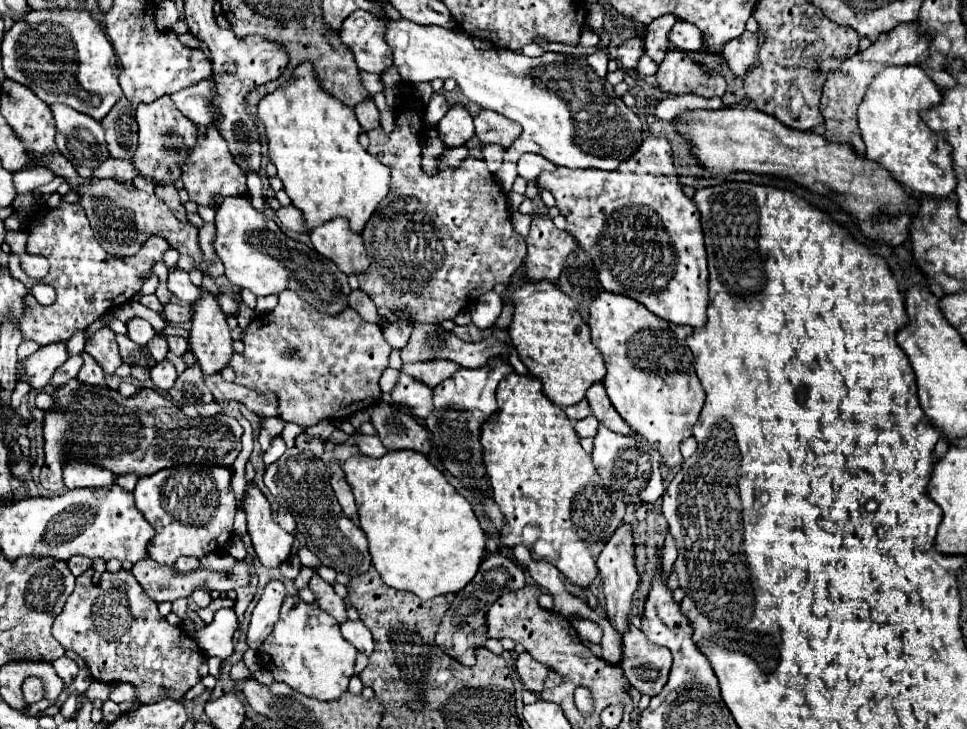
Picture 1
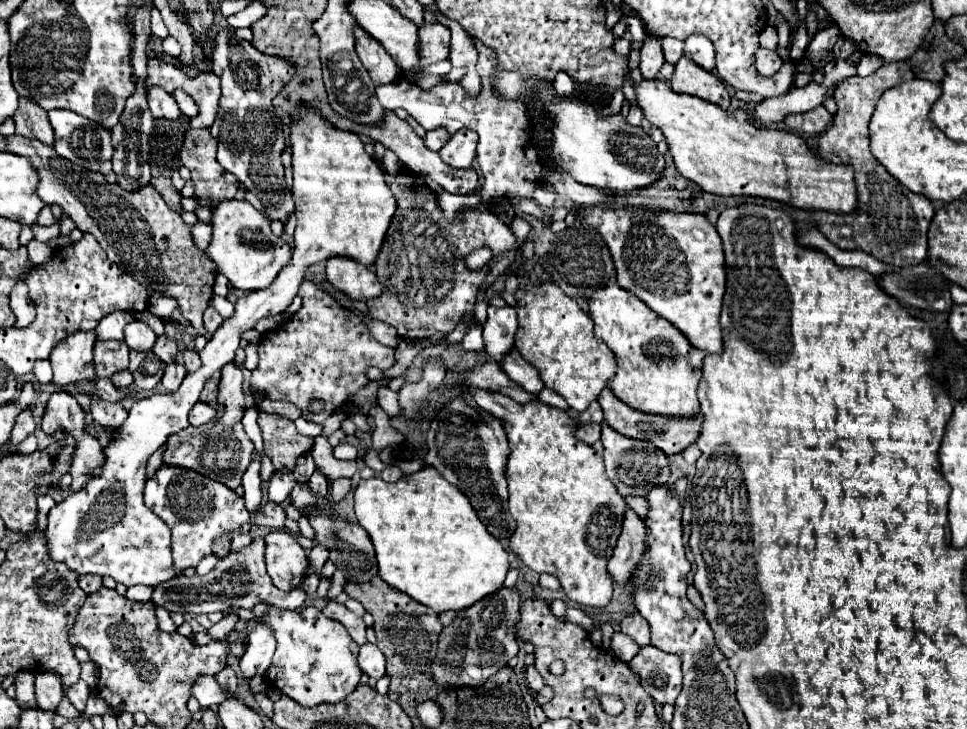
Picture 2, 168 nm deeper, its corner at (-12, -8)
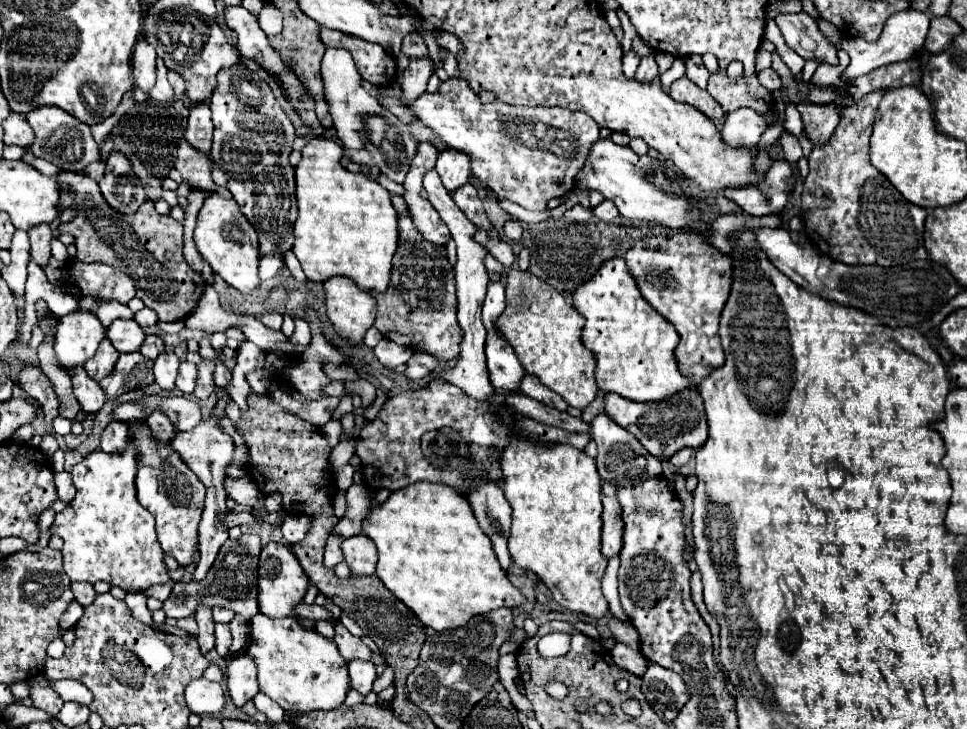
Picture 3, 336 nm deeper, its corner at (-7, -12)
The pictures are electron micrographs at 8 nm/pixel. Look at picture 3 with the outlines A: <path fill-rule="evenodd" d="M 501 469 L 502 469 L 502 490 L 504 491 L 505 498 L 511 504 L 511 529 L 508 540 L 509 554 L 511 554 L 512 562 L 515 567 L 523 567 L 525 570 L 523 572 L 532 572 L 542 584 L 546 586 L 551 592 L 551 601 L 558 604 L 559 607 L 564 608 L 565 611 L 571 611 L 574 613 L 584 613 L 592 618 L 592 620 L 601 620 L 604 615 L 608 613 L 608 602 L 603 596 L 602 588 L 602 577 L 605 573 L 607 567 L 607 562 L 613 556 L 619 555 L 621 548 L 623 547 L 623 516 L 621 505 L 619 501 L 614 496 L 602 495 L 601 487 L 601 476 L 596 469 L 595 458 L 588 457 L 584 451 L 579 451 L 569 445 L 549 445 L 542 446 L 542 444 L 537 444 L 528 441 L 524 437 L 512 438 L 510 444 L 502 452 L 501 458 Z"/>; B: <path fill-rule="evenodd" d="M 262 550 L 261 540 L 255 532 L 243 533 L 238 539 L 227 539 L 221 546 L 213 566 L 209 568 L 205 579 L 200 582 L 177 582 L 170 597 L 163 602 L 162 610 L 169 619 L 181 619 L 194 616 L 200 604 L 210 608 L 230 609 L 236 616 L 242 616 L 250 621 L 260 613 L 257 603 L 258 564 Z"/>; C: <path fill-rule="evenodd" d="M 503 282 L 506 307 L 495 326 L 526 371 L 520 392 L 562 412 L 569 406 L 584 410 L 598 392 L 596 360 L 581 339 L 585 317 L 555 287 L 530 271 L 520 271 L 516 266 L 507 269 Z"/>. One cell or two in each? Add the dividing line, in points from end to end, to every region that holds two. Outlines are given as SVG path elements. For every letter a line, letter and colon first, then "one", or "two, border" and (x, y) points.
A: two, border (602, 495), (600, 545), (602, 554), (607, 560)
B: one
C: two, border (526, 374), (533, 374), (569, 405)

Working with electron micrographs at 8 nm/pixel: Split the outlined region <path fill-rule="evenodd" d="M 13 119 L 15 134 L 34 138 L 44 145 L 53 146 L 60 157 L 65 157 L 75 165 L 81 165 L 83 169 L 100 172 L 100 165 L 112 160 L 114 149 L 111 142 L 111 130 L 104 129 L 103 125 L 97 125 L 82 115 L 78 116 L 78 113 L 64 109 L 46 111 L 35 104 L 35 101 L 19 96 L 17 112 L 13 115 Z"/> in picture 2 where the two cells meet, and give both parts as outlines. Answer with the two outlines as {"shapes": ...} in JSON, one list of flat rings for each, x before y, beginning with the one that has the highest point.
{"shapes":[[[19,96,17,112,13,115,13,119,15,134,34,138,44,145,54,146,55,131,51,128,48,111,35,104,35,101]],[[54,109,48,111,48,119,51,128,55,131,54,150,60,157,72,161,75,165,81,165,83,169,91,172,100,172,100,165,105,161,112,160,113,146,111,142,111,130,106,130,103,125,97,125,78,113,70,110]]]}

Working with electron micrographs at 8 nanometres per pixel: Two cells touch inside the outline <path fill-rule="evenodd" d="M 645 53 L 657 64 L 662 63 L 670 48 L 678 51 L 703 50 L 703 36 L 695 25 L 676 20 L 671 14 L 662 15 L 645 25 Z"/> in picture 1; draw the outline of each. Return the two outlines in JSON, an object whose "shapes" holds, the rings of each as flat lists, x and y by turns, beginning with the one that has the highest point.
{"shapes":[[[667,14,645,25,646,32,642,35,645,41,645,53,657,64,662,63,668,50,672,48,669,35,675,24,676,18]],[[676,20,676,24,669,35,671,46,678,51,696,52,703,50,703,36,695,25]]]}

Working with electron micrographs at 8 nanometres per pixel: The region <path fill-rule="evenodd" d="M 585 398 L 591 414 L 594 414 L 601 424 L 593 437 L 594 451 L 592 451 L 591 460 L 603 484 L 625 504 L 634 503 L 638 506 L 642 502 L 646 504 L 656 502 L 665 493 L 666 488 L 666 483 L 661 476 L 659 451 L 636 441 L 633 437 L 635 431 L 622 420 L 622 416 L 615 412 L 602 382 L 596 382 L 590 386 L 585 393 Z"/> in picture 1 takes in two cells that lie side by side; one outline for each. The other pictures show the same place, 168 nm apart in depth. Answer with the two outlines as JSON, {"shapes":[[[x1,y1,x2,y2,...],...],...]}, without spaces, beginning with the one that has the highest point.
{"shapes":[[[596,382,590,386,585,393,585,398,588,401,591,414,594,414,601,425,619,435,633,436,635,434,630,425,627,425,626,421,622,420,622,416,615,412,602,382]],[[604,425,598,427,594,438,594,451,591,460,598,476,610,492,625,504,642,502,654,503,665,493,666,483,663,482,660,470,661,455,652,446,636,441,633,436,613,433]]]}

